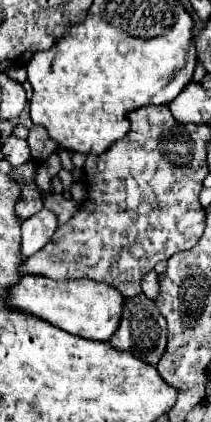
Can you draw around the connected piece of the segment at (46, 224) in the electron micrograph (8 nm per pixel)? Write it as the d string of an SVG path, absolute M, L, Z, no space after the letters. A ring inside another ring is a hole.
M43 208L41 212L23 220L23 224L21 224L21 232L23 232L21 256L29 258L35 252L39 252L51 240L55 228L57 228L57 216L47 208Z

